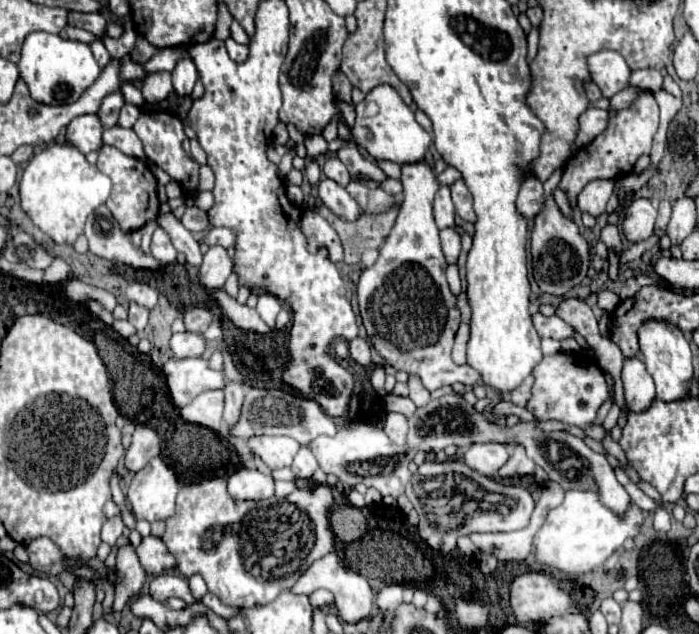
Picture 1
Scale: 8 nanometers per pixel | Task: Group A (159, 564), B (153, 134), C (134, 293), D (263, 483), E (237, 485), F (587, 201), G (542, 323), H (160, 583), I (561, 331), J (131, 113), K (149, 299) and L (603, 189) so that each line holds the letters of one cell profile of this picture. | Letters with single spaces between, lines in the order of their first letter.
A
B
C K
D E
F L
G I
H
J

